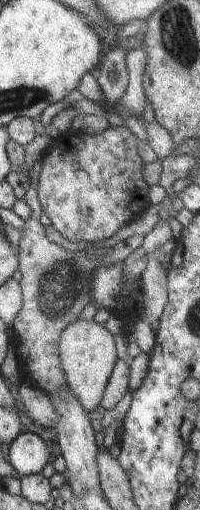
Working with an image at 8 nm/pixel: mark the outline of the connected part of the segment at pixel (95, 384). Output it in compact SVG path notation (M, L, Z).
M77 320L62 333L60 356L69 387L80 399L87 411L102 405L113 370L116 368L117 347L115 337L103 327L91 321Z

